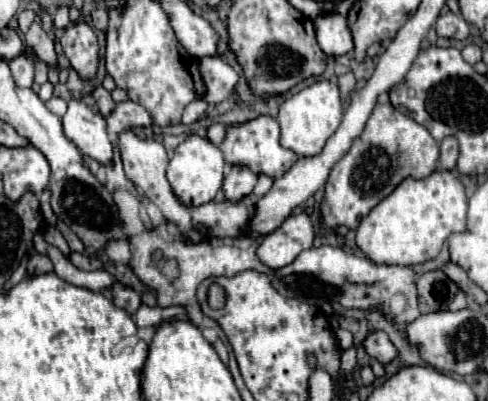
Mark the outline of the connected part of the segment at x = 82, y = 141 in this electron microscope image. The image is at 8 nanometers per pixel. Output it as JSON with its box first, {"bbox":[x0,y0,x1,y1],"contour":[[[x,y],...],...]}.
{"bbox":[63,100,113,164],"contour":[[[79,100],[69,102],[69,110],[63,116],[63,134],[77,144],[85,156],[95,158],[101,164],[109,164],[113,156],[113,146],[105,126],[107,124],[99,112],[93,114],[93,110]]]}

